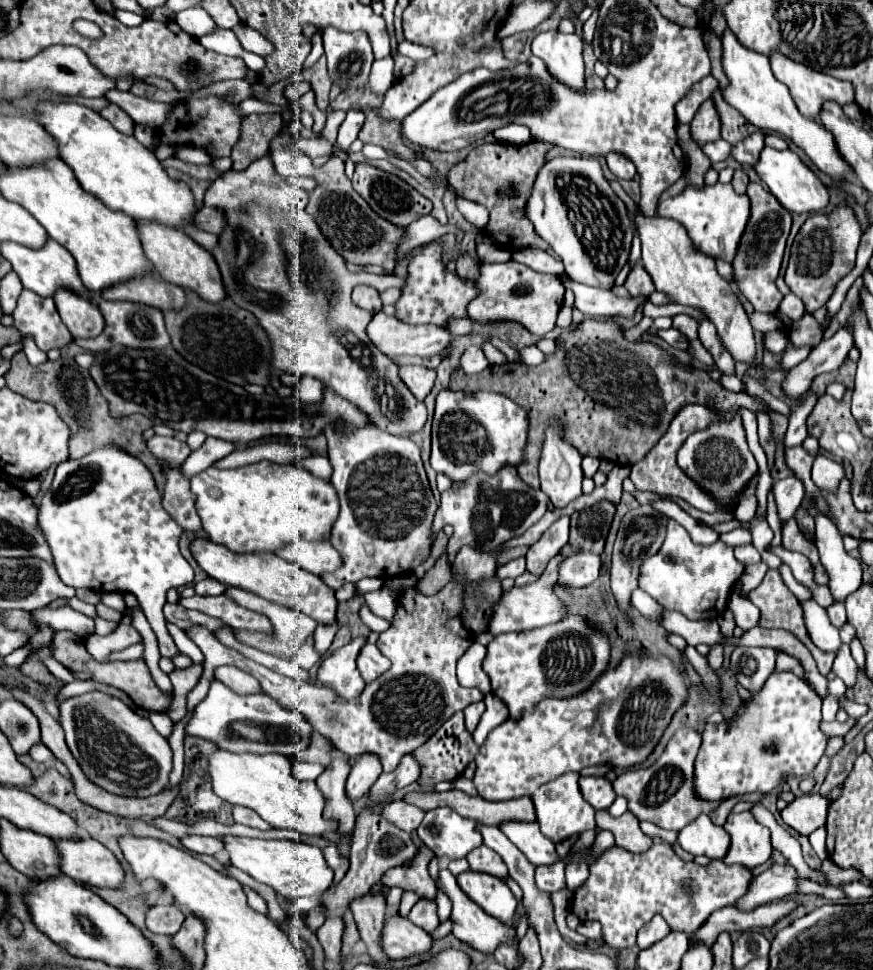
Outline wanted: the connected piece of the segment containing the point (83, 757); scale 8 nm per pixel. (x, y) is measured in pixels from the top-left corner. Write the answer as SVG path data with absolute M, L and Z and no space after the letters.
M88 692L66 698L58 704L60 724L66 732L68 748L96 786L118 796L154 796L168 784L172 770L172 750L148 718L138 716L122 700L102 692Z

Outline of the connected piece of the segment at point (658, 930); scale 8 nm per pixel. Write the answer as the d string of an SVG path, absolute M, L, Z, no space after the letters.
M654 916L652 922L646 924L646 926L638 932L638 946L640 946L640 948L648 948L648 946L652 946L654 942L662 940L664 936L668 936L670 930L672 930L672 928L668 926L668 922L666 922L662 916Z

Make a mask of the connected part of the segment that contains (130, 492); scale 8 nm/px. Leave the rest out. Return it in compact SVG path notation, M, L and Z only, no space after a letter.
M116 446L94 450L82 460L58 464L52 486L38 506L38 526L52 550L60 580L94 592L130 592L138 598L160 646L160 656L174 658L178 648L166 630L162 606L170 588L194 580L192 566L178 550L180 524L162 508L152 472Z

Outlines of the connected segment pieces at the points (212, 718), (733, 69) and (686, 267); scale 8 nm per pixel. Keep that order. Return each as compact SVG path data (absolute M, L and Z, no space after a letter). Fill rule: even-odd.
M212 680L208 696L194 708L194 714L192 714L192 718L186 726L186 732L200 736L200 738L206 738L206 740L212 740L218 746L222 746L224 750L234 750L234 752L250 750L250 752L256 752L256 754L280 752L284 756L294 758L310 746L314 728L304 718L304 714L300 714L298 710L282 708L274 698L270 698L266 694L240 696L240 694L234 694L232 690L228 690L222 682ZM234 722L244 722L244 724L258 728L260 736L256 736L256 740L254 740L254 738L244 736L244 734L242 736L236 734L232 730Z
M726 28L722 32L720 40L722 40L722 68L728 76L728 86L720 86L724 100L728 104L732 104L736 110L740 110L740 114L754 126L764 128L768 132L782 134L782 136L790 138L792 142L796 142L822 172L830 174L832 178L844 178L846 172L850 170L850 166L838 154L832 136L818 122L800 114L800 110L794 106L794 100L790 98L790 92L786 90L786 86L782 86L782 82L778 82L774 78L768 56L744 48L738 42L738 38L730 32L730 28Z
M636 210L634 226L642 242L642 264L652 276L656 290L666 292L676 304L702 308L708 314L708 320L712 320L718 328L718 334L724 346L730 350L732 358L752 362L756 356L756 344L750 320L738 298L732 294L730 284L716 272L714 258L696 250L690 242L690 236L686 234L686 228L672 218L648 218L642 214L642 210Z

